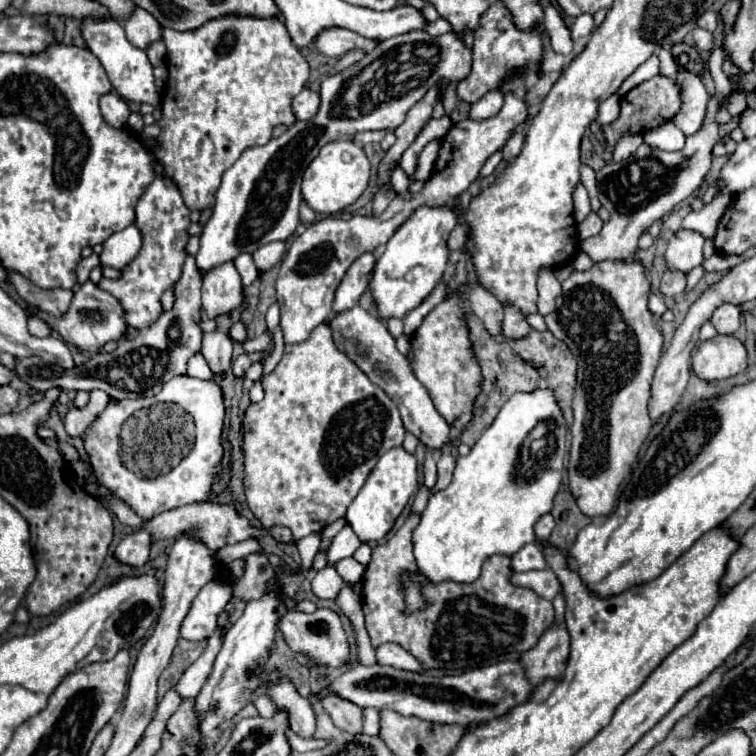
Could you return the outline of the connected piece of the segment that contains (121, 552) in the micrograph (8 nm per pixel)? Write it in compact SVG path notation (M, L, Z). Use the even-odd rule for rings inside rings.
M139 529L137 533L127 535L115 549L115 557L119 563L123 565L131 565L131 567L143 567L149 559L149 533Z

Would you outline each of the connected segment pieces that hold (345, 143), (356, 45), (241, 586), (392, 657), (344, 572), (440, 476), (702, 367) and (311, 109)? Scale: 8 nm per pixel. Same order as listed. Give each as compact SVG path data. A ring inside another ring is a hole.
M343 139L331 141L325 147L321 147L319 155L309 163L309 167L303 173L301 193L315 213L333 215L353 205L365 191L367 183L369 183L369 161L365 157L363 147L353 143L351 139Z
M331 27L317 37L315 47L327 57L341 57L341 49L361 49L363 53L371 53L379 43L379 39L363 39L363 35L355 31Z
M251 553L249 557L245 557L245 573L243 577L233 585L233 595L243 599L243 601L251 601L261 597L267 579L273 577L275 569L273 565L267 561L265 555L255 555Z
M385 643L377 649L377 663L379 665L389 665L389 667L399 667L405 671L425 671L425 667L403 647L395 643Z
M345 557L345 559L337 561L335 569L347 583L359 583L363 577L363 571L365 571L365 567L359 561L355 561L353 557Z
M441 453L439 459L437 459L437 483L435 487L431 489L431 493L435 491L443 491L449 483L451 483L451 477L453 477L453 469L455 469L455 459L451 453Z
M717 335L699 345L691 365L705 381L729 379L747 369L747 349L733 335Z
M303 89L295 99L293 99L293 111L299 121L307 121L317 115L321 103L321 95L311 89Z

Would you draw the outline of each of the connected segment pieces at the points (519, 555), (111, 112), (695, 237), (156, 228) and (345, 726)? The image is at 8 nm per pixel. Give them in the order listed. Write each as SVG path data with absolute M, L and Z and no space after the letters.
M527 543L511 557L511 567L513 571L531 571L531 569L545 569L547 563L541 549L535 543Z
M115 93L103 95L103 99L99 99L99 107L101 107L101 115L105 117L105 121L109 125L119 127L119 129L127 125L127 117L131 111L119 95L115 95Z
M679 229L667 245L667 267L689 273L693 267L703 263L703 243L705 237L699 231Z
M155 161L155 179L143 191L137 209L135 209L135 225L141 231L143 243L139 255L121 269L121 277L117 279L101 279L99 287L119 299L121 307L125 309L125 321L133 329L145 329L163 313L161 295L165 289L173 287L179 281L179 271L183 269L183 259L187 257L185 245L189 241L187 227L191 225L191 209L183 203L183 197L177 185L167 177L161 163Z
M325 697L321 701L325 711L331 715L335 727L341 731L347 731L351 735L363 733L363 713L359 707L351 705L349 701L343 701L339 697Z

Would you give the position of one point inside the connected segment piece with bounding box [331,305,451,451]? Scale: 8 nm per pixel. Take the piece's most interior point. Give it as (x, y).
(360, 335)

